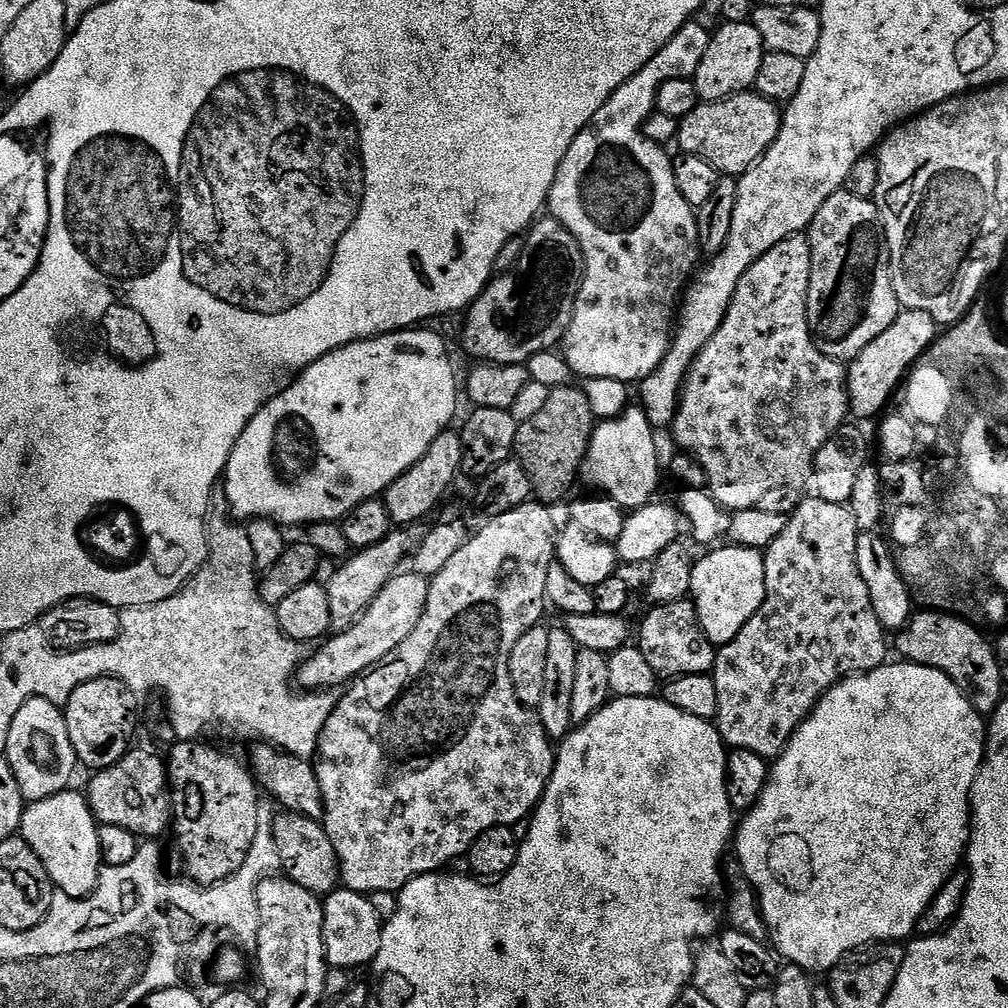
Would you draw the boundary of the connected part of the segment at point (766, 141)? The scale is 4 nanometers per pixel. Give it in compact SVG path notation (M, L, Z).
M755 90L739 92L736 96L728 96L724 100L702 102L697 108L690 110L690 114L686 114L686 118L679 121L675 143L680 144L679 151L683 155L697 156L702 158L702 162L710 162L710 166L714 166L720 176L739 178L764 157L766 150L778 136L781 115L777 101L759 96Z

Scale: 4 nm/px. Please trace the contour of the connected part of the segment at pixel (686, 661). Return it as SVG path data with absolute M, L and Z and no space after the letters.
M687 599L673 604L658 604L647 610L649 612L640 624L638 647L652 673L660 678L703 676L711 673L717 649L700 631L700 624L696 621L696 610Z

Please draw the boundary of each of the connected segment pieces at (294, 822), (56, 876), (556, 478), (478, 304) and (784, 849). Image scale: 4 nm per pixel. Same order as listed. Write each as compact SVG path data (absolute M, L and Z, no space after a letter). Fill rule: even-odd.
M284 812L280 817L277 815L272 821L272 846L275 859L280 859L284 867L283 875L302 886L302 890L323 898L337 887L336 855L320 820L311 820L297 812Z
M65 790L46 800L33 800L24 809L23 839L31 843L34 854L46 865L49 881L56 880L63 895L83 898L95 887L98 875L98 849L96 847L96 819L88 809L83 795Z
M572 387L551 389L542 410L538 410L530 422L519 424L517 430L515 459L520 461L530 478L533 497L548 506L562 499L571 490L572 483L578 480L584 455L592 441L592 407L583 391L579 387Z
M537 219L527 233L524 249L520 251L515 266L509 272L493 275L481 296L466 309L463 317L465 350L476 362L527 365L530 358L555 349L568 333L583 274L584 255L574 234L570 234L570 230L563 228L556 220Z
M885 662L873 672L849 676L847 680L841 680L829 688L816 701L812 713L788 739L784 751L775 757L762 794L741 819L745 820L741 824L739 821L734 832L736 856L740 859L740 868L745 878L752 883L751 891L760 903L766 936L772 939L771 947L774 952L776 947L777 954L784 962L803 968L809 974L827 974L843 956L849 956L851 952L870 944L907 941L915 933L916 923L920 921L926 906L930 906L940 887L959 869L956 868L959 864L961 867L966 856L972 787L976 775L980 773L980 764L984 761L985 721L981 713L972 709L968 698L960 693L958 685L949 676L942 674L942 670L907 662L892 663Z

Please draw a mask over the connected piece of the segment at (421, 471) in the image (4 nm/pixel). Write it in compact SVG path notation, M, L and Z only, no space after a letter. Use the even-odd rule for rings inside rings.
M445 430L440 437L426 450L426 454L410 470L406 470L397 480L382 493L386 510L390 514L393 525L408 526L424 520L440 504L440 499L448 492L448 487L461 475L462 442L460 432Z

